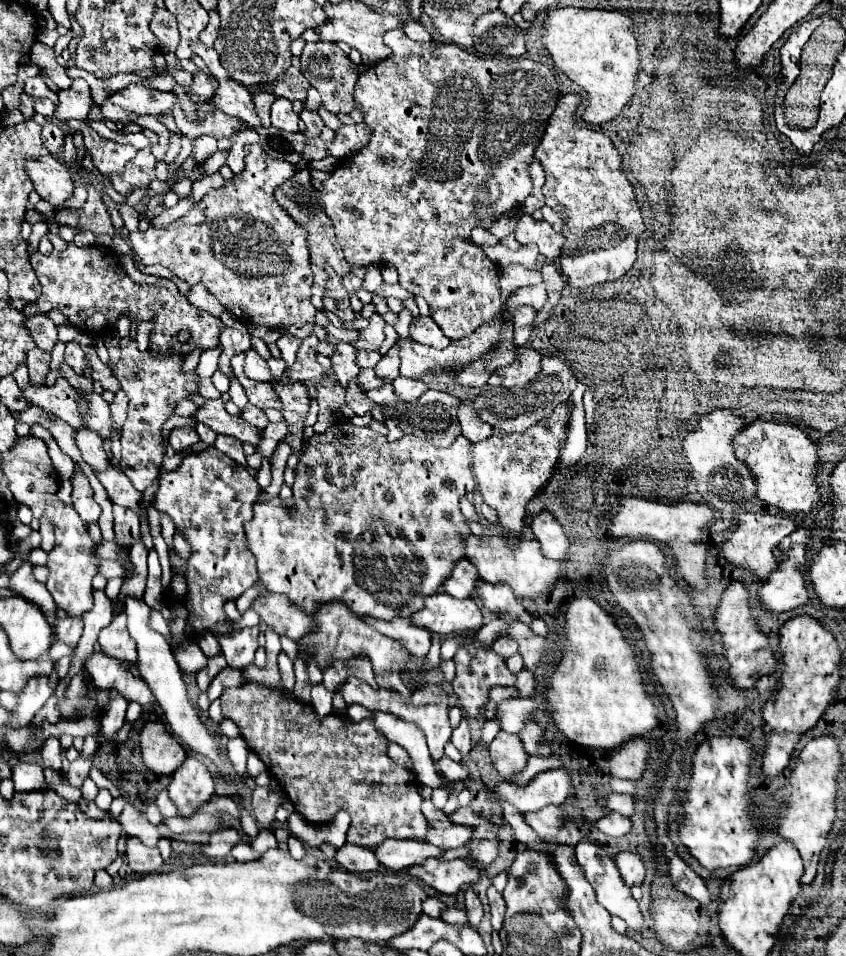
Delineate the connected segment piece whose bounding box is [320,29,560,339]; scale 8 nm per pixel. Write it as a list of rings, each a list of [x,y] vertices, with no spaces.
[[[394,29],[384,33],[384,43],[392,49],[392,55],[380,63],[376,63],[374,67],[366,69],[360,73],[358,77],[358,85],[356,85],[356,93],[354,93],[354,101],[362,107],[362,115],[364,115],[364,123],[370,127],[372,135],[366,147],[362,147],[356,155],[342,159],[334,173],[322,183],[320,189],[320,205],[324,207],[326,215],[332,219],[334,229],[336,229],[336,241],[342,247],[346,261],[358,267],[366,267],[366,265],[394,265],[400,273],[400,285],[426,299],[426,303],[430,305],[430,317],[434,319],[434,323],[442,329],[442,333],[448,339],[464,339],[468,335],[472,335],[480,325],[492,323],[502,315],[502,301],[500,301],[500,287],[498,287],[498,269],[496,263],[492,263],[484,251],[472,243],[466,241],[466,237],[470,237],[470,231],[478,225],[482,225],[484,229],[490,229],[490,225],[506,211],[514,211],[518,209],[524,199],[528,197],[528,193],[532,191],[532,179],[528,175],[528,163],[534,159],[532,153],[536,149],[536,145],[540,143],[540,135],[546,129],[548,117],[552,115],[556,103],[558,103],[558,83],[554,79],[554,73],[532,59],[522,59],[522,57],[492,57],[492,59],[482,59],[476,57],[474,53],[468,53],[464,49],[460,49],[458,45],[452,43],[416,43],[410,41],[402,29]]]

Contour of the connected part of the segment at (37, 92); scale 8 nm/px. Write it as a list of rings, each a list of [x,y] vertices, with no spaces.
[[[38,75],[26,81],[24,93],[28,93],[28,95],[30,95],[30,97],[34,97],[34,99],[38,99],[38,97],[46,97],[46,99],[50,99],[52,103],[56,103],[56,101],[58,101],[58,95],[56,95],[52,89],[48,89],[48,85],[44,83],[44,79],[42,79],[42,77],[38,77]]]

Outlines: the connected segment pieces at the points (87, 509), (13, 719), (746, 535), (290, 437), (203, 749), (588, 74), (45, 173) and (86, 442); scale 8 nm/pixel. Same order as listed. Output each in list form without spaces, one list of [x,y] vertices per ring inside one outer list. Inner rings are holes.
[[[76,467],[76,473],[72,477],[72,483],[74,483],[72,505],[74,505],[76,513],[80,515],[80,519],[84,523],[98,523],[100,505],[94,501],[94,491],[92,491],[86,475],[80,471],[80,467]]]
[[[52,675],[50,679],[32,679],[24,687],[24,691],[18,695],[18,707],[12,711],[8,719],[8,727],[12,729],[22,729],[32,723],[32,717],[44,707],[48,697],[56,691],[56,677]]]
[[[740,513],[736,517],[736,527],[732,531],[726,531],[718,549],[718,557],[722,557],[728,565],[750,571],[750,573],[758,573],[758,579],[764,581],[768,579],[768,573],[772,569],[776,569],[776,557],[774,557],[774,549],[776,545],[788,537],[794,531],[794,521],[786,519],[786,517],[778,517],[778,515],[770,515],[770,513]]]
[[[274,383],[274,391],[282,403],[280,411],[284,415],[284,421],[288,423],[288,433],[284,441],[294,449],[294,453],[302,453],[302,429],[310,407],[308,389],[304,383]]]
[[[126,597],[126,599],[124,599],[124,613],[128,615],[128,631],[130,631],[132,639],[134,639],[136,645],[138,645],[138,669],[140,669],[144,681],[148,683],[148,687],[152,689],[152,693],[154,693],[158,705],[164,709],[172,733],[178,737],[180,743],[188,745],[194,753],[212,759],[212,761],[218,765],[218,769],[222,771],[222,775],[224,775],[226,781],[244,785],[244,781],[234,775],[234,769],[232,769],[232,763],[230,763],[226,751],[220,749],[220,739],[214,737],[214,735],[206,729],[206,725],[200,721],[196,709],[188,703],[186,685],[184,685],[184,681],[182,681],[182,673],[180,673],[180,667],[178,667],[178,663],[176,663],[174,655],[172,655],[170,645],[166,643],[166,639],[164,639],[160,633],[156,633],[154,629],[148,627],[150,607],[148,607],[142,599]]]
[[[576,7],[550,9],[544,19],[540,41],[556,69],[586,91],[588,103],[580,115],[586,123],[600,125],[612,121],[622,107],[630,103],[640,59],[634,27],[624,13]]]
[[[44,155],[38,159],[24,161],[26,173],[34,183],[38,195],[54,207],[62,207],[66,199],[74,193],[72,173],[52,155]]]
[[[78,427],[76,431],[76,445],[84,457],[84,461],[92,469],[104,469],[106,465],[106,451],[102,449],[102,437],[100,433],[88,429],[88,427]]]

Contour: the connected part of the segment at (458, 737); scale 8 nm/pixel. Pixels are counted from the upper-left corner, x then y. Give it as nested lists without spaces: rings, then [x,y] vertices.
[[[462,719],[462,723],[458,725],[458,729],[452,731],[452,745],[462,753],[462,755],[468,755],[470,749],[472,749],[472,743],[470,743],[470,729],[468,729],[468,723]]]

